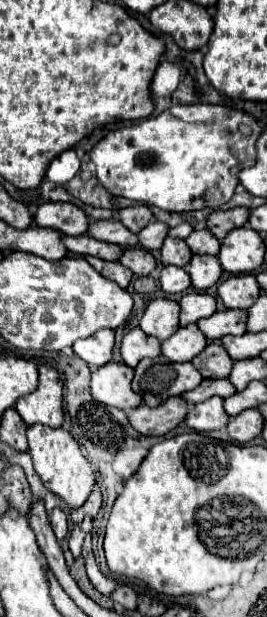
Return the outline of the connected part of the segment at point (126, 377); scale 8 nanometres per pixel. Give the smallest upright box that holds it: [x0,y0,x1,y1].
[91,363,141,411]

